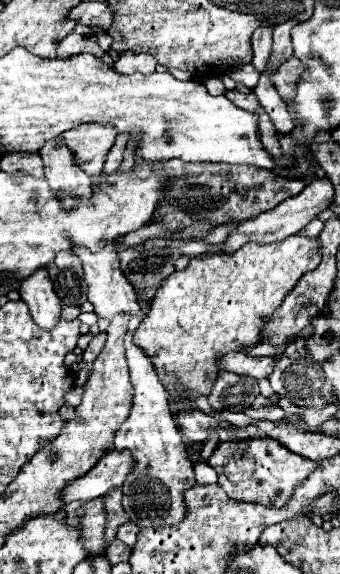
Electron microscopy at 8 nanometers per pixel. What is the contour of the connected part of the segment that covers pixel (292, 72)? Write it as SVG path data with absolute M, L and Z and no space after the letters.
M289 58L289 60L281 62L281 66L275 72L265 70L263 74L267 74L271 78L279 96L289 100L289 96L293 96L293 80L297 80L297 72L301 72L301 64L297 64L295 58Z

